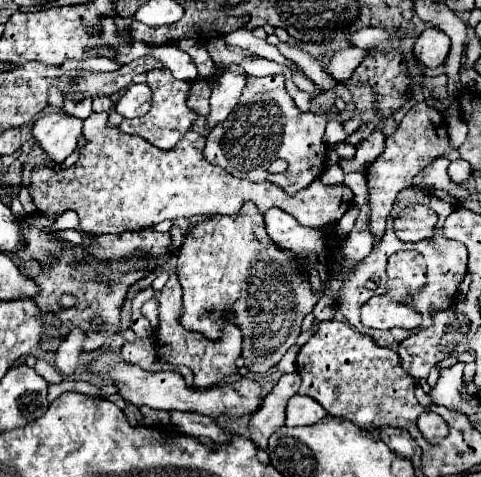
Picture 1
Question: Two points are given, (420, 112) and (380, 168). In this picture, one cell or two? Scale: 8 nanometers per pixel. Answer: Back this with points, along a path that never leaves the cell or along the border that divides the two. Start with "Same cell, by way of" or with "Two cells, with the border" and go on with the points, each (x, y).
Same cell, by way of (389, 169)

